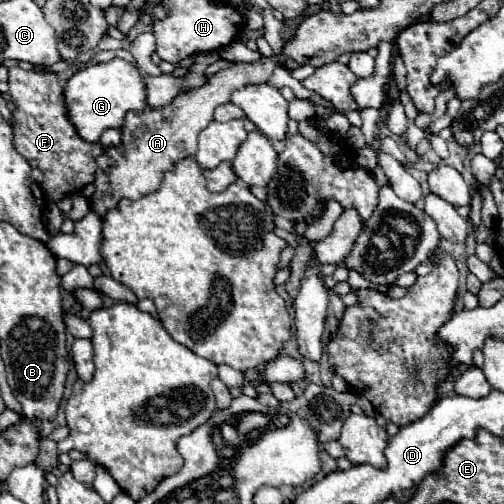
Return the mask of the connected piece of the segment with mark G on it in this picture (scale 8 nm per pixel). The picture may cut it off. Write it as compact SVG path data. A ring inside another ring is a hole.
M115 57L111 61L95 63L77 71L67 81L65 103L69 109L69 119L77 127L77 133L85 141L97 143L105 129L121 129L129 111L141 113L147 107L147 89L139 67L131 61Z

